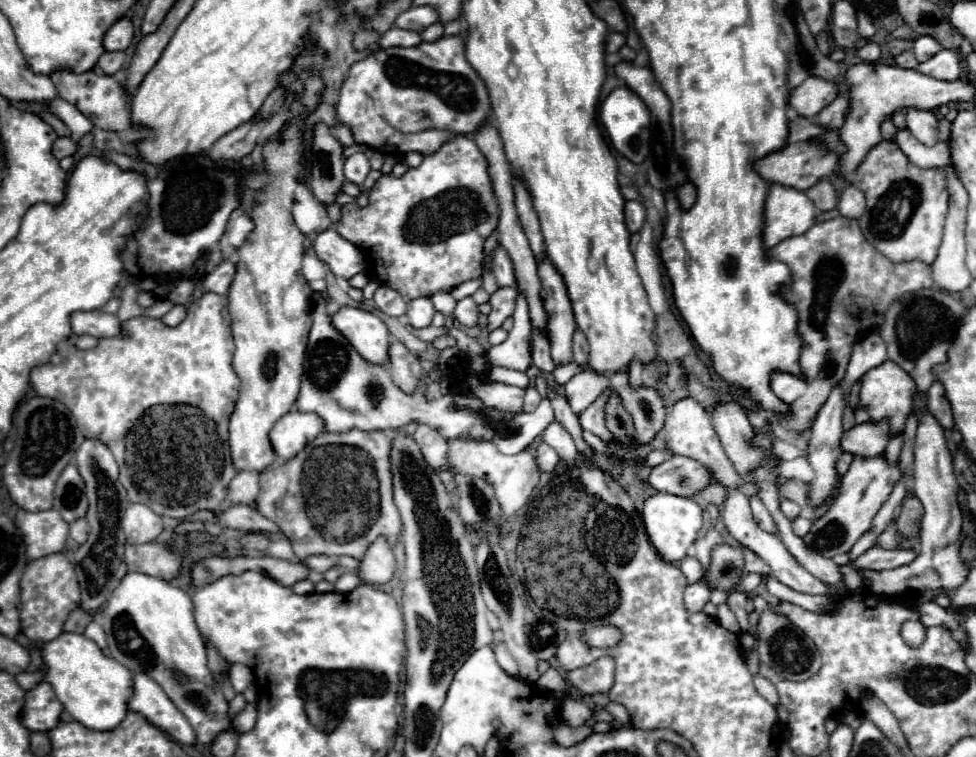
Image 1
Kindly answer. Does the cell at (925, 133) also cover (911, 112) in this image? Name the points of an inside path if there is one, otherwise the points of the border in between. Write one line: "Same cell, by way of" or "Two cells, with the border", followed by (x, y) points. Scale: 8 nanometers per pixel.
Same cell, by way of (919, 123)

